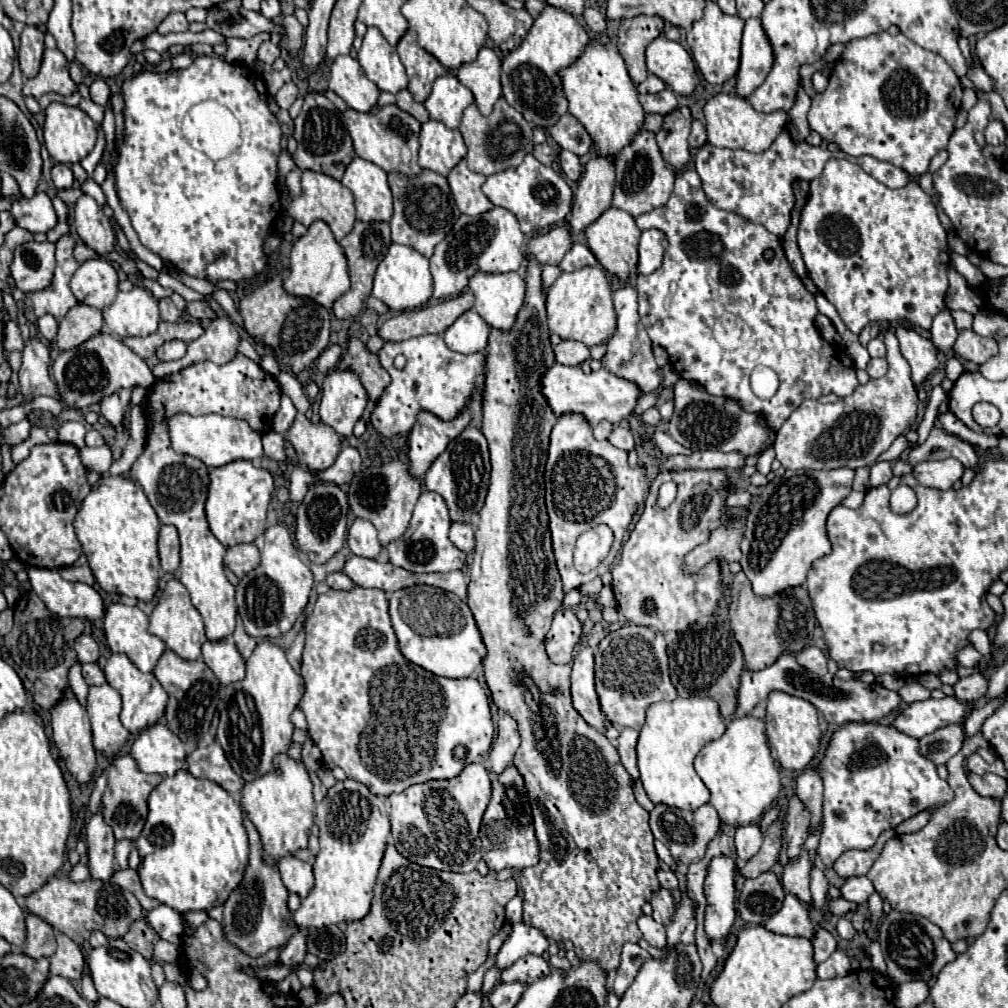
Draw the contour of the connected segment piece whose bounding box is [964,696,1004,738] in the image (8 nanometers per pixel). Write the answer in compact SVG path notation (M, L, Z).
M998 696L998 698L994 698L990 704L986 704L986 706L974 710L974 712L968 716L968 720L966 720L966 724L964 724L964 734L966 734L966 738L972 738L972 736L982 728L982 722L984 722L984 720L990 716L990 712L992 712L990 708L998 706L1002 700L1004 700L1004 696Z

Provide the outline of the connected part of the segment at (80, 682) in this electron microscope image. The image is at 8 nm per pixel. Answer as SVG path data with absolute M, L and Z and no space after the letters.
M74 664L74 666L70 668L68 678L70 678L70 688L72 688L72 692L74 692L76 700L78 700L82 706L86 706L86 698L88 698L88 686L86 686L86 682L84 682L82 674L80 674L80 664Z

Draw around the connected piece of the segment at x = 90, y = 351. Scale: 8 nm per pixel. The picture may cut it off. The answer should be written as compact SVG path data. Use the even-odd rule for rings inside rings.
M104 332L80 344L78 348L60 352L52 364L52 374L56 378L60 394L68 400L72 408L88 408L92 404L100 404L104 398L120 392L122 388L150 388L154 384L154 374L148 364L122 340L116 340Z

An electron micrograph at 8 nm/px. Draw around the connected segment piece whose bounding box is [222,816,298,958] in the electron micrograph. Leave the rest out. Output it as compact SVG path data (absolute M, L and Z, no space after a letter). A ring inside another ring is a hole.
M244 816L244 826L250 838L250 862L244 872L242 884L230 894L224 904L224 936L230 944L240 948L244 954L258 958L272 948L282 948L296 932L298 926L292 920L288 908L288 890L284 888L276 866L268 866L262 862L262 844L256 828Z

